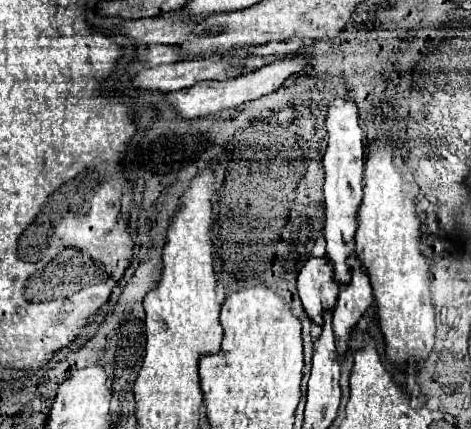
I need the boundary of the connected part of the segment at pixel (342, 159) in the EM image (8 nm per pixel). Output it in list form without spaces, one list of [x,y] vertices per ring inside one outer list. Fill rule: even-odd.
[[[338,98],[328,108],[326,118],[328,128],[328,150],[324,154],[324,170],[326,170],[326,184],[324,184],[324,198],[326,198],[326,258],[334,266],[334,278],[338,284],[350,282],[350,256],[354,256],[354,230],[358,202],[362,202],[362,170],[364,170],[364,132],[358,122],[358,108],[348,98]]]

